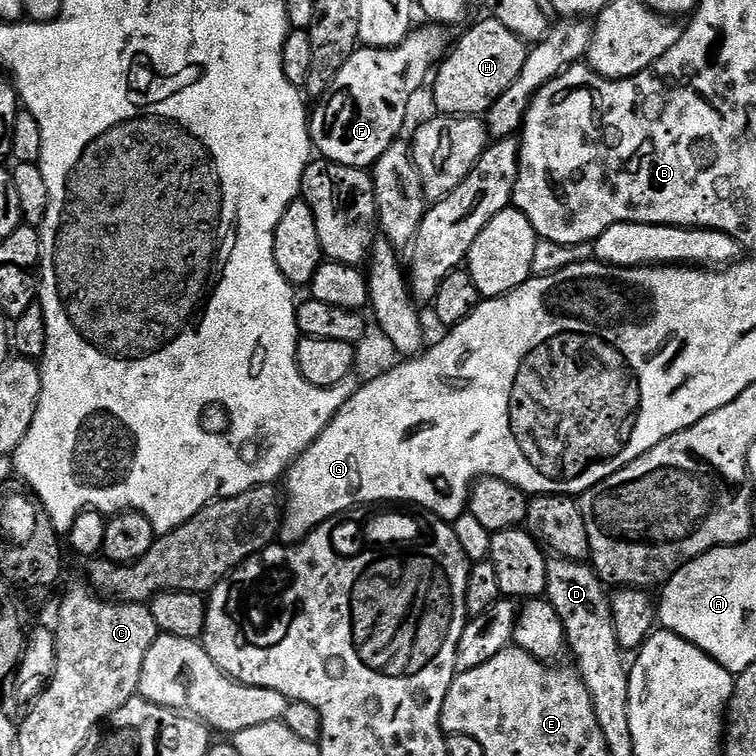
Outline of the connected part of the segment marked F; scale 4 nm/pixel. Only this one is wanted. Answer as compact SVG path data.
M428 22L423 25L425 28L417 27L415 30L409 32L406 39L398 46L393 48L365 48L363 46L357 47L354 54L350 54L350 58L346 58L346 66L342 66L342 70L338 70L338 74L334 78L334 82L329 86L326 95L323 98L315 101L314 107L310 112L310 119L308 121L308 133L312 136L312 147L323 159L341 164L342 166L350 166L351 168L362 168L365 170L371 169L378 162L378 158L382 158L382 154L386 154L386 150L390 150L390 146L397 143L400 131L404 128L404 123L408 120L408 103L416 96L416 91L420 87L429 83L430 77L433 75L434 69L439 65L440 61L444 59L446 53L450 48L450 39L448 40L449 29L447 27Z

